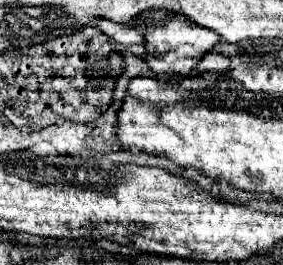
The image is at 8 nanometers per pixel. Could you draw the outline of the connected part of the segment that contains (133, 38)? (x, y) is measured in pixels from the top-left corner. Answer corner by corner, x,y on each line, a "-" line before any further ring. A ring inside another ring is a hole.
99,20
97,26
99,26
99,30
103,34
107,34
109,38
113,38
115,42
119,42
123,46
145,44
145,38
143,38
143,34
137,28
129,28
125,24
113,24
113,22
107,22
107,20

